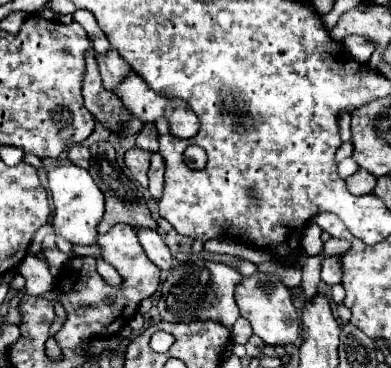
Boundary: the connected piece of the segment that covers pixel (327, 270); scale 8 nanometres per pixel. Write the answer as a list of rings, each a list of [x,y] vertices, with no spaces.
[[[328,256],[328,258],[322,260],[322,282],[326,282],[328,286],[334,286],[334,284],[342,282],[342,264],[340,264],[340,258]]]

